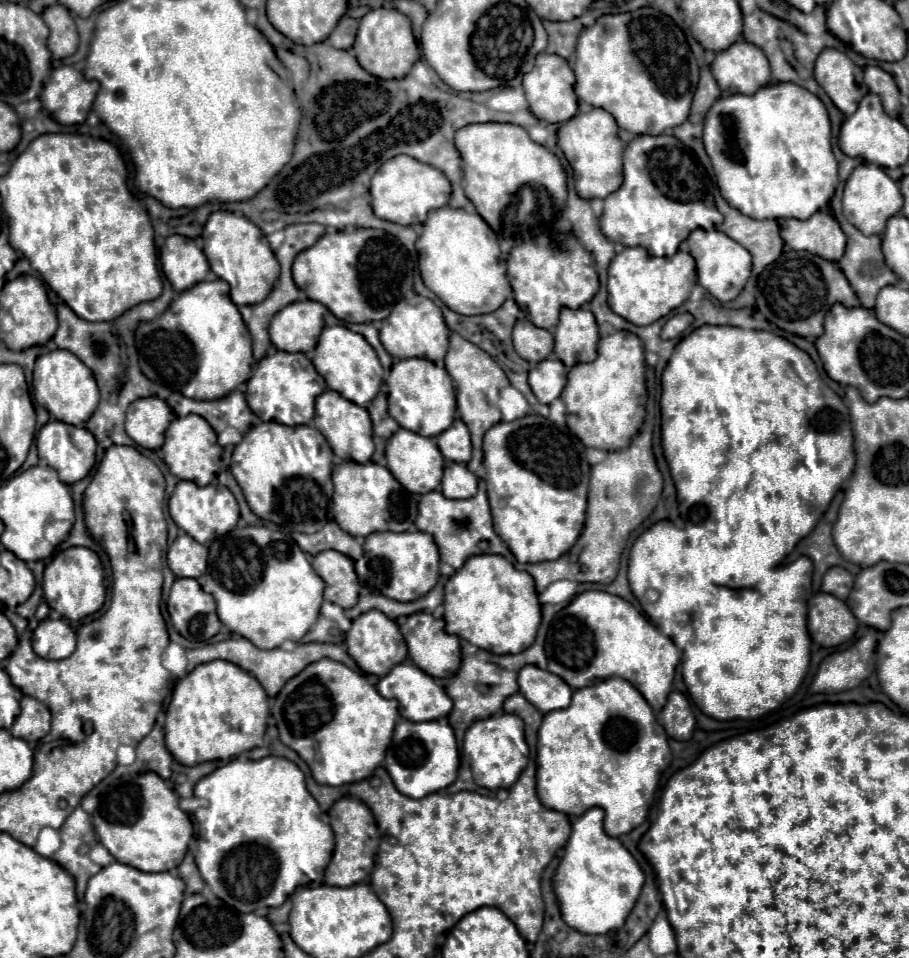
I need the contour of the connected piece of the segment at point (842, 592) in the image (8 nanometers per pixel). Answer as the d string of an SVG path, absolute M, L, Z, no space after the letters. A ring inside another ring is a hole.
M834 566L824 574L822 592L828 592L828 594L844 600L850 594L852 584L854 584L854 576L848 570L844 570L840 566Z

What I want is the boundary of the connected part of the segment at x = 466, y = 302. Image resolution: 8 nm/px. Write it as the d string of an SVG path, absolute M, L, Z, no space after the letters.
M450 206L432 210L416 242L420 274L426 284L450 310L458 314L488 314L498 310L508 298L506 264L498 246L496 232L476 212L456 210Z

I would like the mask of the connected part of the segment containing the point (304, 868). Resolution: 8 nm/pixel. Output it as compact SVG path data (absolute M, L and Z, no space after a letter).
M266 756L260 760L230 760L212 774L198 780L194 796L202 806L194 812L198 820L196 866L212 892L232 904L238 912L264 914L266 908L280 906L298 886L322 878L334 850L334 832L320 820L320 806L306 790L304 772L290 760Z

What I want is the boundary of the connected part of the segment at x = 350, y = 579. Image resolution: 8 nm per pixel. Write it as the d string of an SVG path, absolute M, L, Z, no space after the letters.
M320 552L312 560L314 570L326 582L324 598L342 608L352 608L358 602L360 582L354 572L354 560L340 552Z

